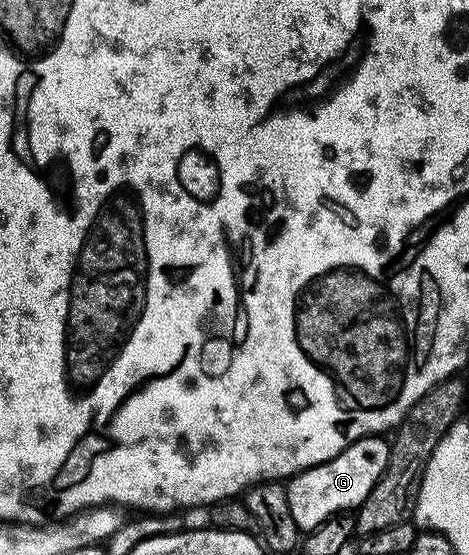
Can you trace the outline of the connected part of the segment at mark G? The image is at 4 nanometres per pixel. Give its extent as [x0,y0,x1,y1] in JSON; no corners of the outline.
[286,435,391,530]

